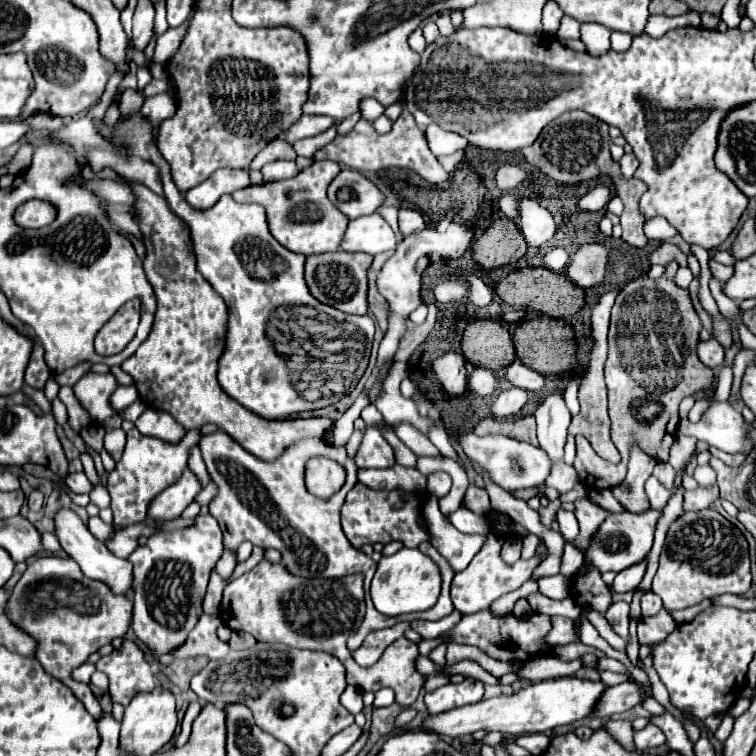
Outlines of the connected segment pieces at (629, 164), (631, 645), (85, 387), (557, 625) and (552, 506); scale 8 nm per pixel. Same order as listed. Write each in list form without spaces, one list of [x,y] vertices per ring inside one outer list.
[[[624,153],[620,159],[620,167],[622,167],[622,175],[626,179],[630,179],[634,175],[634,171],[638,169],[638,159],[634,157],[634,153]]]
[[[631,619],[629,625],[629,640],[627,643],[627,655],[633,665],[638,668],[638,654],[640,649],[640,644],[637,638],[637,624],[638,620]]]
[[[86,373],[74,385],[74,397],[88,411],[90,419],[96,423],[106,421],[118,411],[110,405],[110,395],[118,387],[118,381],[112,373]]]
[[[550,617],[550,631],[546,635],[546,643],[548,645],[564,645],[564,643],[572,643],[578,641],[576,631],[574,631],[574,623],[566,617]]]
[[[555,499],[551,502],[546,507],[540,506],[538,509],[539,515],[540,515],[540,520],[542,521],[542,524],[545,527],[550,527],[551,528],[551,522],[554,517],[554,515],[558,512],[562,502],[559,499]]]

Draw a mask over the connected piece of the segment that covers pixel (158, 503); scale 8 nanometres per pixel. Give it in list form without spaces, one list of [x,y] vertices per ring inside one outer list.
[[[186,469],[178,479],[178,483],[170,485],[166,491],[162,491],[162,495],[158,495],[158,499],[154,499],[154,503],[150,505],[148,517],[158,521],[176,519],[182,515],[182,511],[194,501],[194,497],[200,491],[202,491],[202,485],[198,477],[190,469]]]

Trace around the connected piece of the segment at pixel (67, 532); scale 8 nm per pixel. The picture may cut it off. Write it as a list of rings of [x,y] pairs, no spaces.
[[[60,509],[54,515],[54,535],[58,537],[62,549],[80,565],[80,569],[86,577],[106,583],[116,595],[118,593],[128,595],[128,591],[132,587],[132,567],[130,567],[130,563],[126,559],[118,559],[116,555],[112,555],[108,551],[108,547],[104,545],[104,541],[98,541],[72,509]]]

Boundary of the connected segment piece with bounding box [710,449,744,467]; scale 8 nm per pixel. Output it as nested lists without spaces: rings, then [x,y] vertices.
[[[710,449],[710,453],[714,455],[714,457],[718,457],[718,459],[722,459],[726,465],[730,465],[730,467],[738,467],[742,461],[744,461],[744,455],[726,455],[726,453],[722,453],[722,451],[718,451],[718,449]]]

